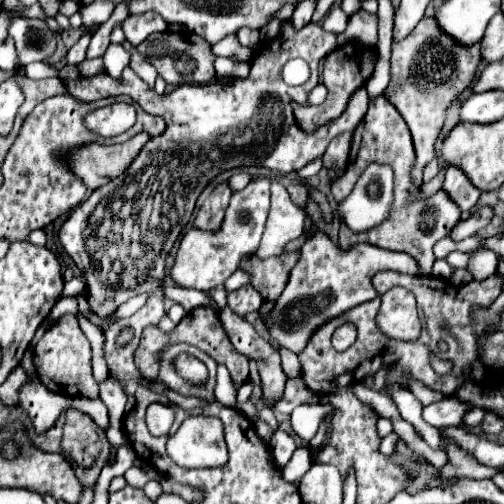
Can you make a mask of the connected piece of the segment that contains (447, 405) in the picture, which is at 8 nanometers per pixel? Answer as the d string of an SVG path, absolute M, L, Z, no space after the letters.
M454 396L444 398L440 402L434 402L430 406L424 406L422 418L434 426L434 428L444 428L444 426L458 426L462 422L464 412L470 408L470 404L458 402Z

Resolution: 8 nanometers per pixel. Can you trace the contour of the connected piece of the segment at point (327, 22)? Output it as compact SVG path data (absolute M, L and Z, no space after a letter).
M332 8L328 12L328 16L322 20L322 28L326 32L332 32L332 34L340 34L346 30L346 24L348 24L348 16L344 14L342 8Z

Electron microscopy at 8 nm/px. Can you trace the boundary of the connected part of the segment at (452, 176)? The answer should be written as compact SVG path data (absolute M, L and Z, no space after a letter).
M450 164L446 168L446 180L444 180L444 190L450 194L450 198L460 206L460 210L470 210L476 206L480 198L480 190L464 176L460 168Z

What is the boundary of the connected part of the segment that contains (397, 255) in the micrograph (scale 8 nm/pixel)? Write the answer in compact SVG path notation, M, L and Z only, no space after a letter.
M318 230L302 246L302 256L292 268L284 292L276 300L274 308L262 318L270 342L278 348L288 348L294 354L300 354L308 346L308 340L312 338L312 332L316 332L316 328L348 312L350 308L376 298L376 290L372 288L372 276L380 270L396 270L410 276L418 274L414 258L404 252L388 252L362 242L344 250L334 244L330 236Z

